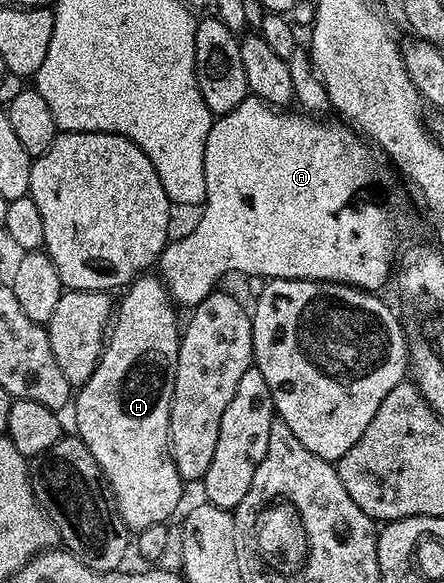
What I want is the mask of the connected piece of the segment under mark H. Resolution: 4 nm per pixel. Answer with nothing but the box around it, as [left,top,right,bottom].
[74,275,186,530]

